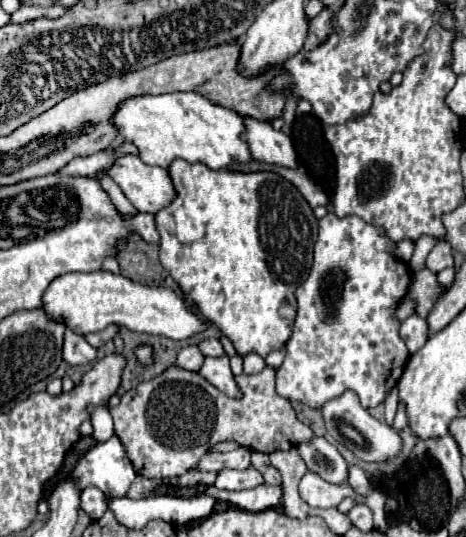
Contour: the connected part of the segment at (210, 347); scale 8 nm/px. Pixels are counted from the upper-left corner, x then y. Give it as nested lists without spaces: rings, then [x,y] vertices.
[[[205,338],[205,340],[201,340],[201,342],[197,344],[197,348],[201,350],[203,356],[223,356],[223,354],[225,354],[225,352],[223,352],[223,346],[219,344],[217,338]]]

